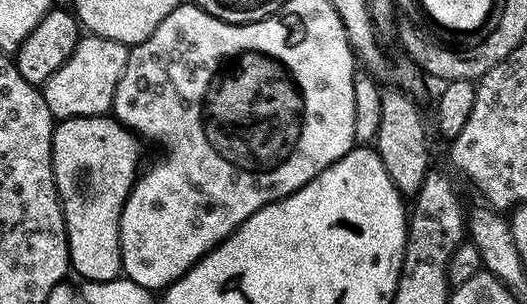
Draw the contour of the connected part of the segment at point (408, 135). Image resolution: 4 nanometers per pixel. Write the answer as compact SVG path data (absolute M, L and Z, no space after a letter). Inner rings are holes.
M402 88L383 90L381 96L381 128L377 132L373 149L381 156L389 180L404 196L413 196L421 188L427 171L432 165L431 154L427 151L427 126L423 123L423 114L414 102L412 95Z

